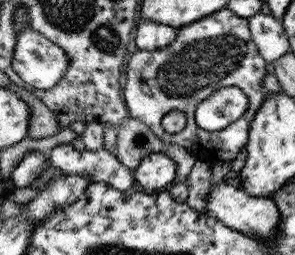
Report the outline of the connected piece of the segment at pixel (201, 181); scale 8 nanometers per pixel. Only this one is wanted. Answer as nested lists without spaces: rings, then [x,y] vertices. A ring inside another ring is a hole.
[[[197,161],[189,173],[189,179],[185,183],[189,185],[189,195],[187,196],[187,206],[198,210],[201,213],[214,214],[207,209],[207,193],[212,184],[211,164],[203,161]]]

